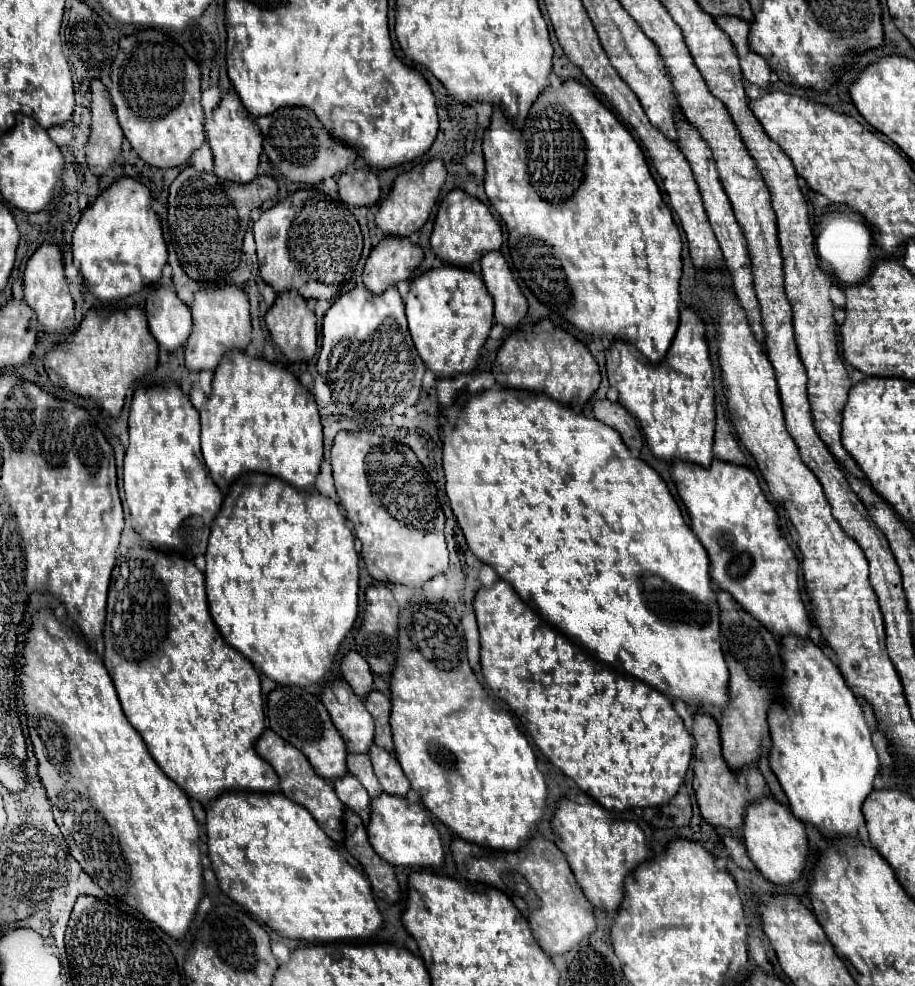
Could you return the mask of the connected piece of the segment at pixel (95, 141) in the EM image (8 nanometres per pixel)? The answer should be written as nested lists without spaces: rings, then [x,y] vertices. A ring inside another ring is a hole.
[[[99,80],[91,82],[91,136],[87,142],[87,164],[95,176],[103,176],[121,154],[123,132],[117,122],[109,92]]]

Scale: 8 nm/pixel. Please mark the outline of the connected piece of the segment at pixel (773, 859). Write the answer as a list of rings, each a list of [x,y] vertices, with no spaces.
[[[763,798],[763,802],[755,802],[755,806],[747,808],[743,842],[747,846],[747,854],[753,860],[753,864],[775,886],[797,882],[807,866],[809,848],[805,826],[799,824],[799,820],[791,814],[791,810],[783,808],[773,798]]]

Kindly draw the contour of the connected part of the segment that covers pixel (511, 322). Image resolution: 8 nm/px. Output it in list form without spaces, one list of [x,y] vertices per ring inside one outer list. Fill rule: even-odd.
[[[501,252],[483,256],[481,278],[495,300],[495,322],[509,330],[515,328],[527,314],[527,300]]]

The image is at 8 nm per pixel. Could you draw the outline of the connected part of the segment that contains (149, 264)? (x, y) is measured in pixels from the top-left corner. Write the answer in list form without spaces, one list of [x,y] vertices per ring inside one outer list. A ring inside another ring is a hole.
[[[121,178],[109,186],[81,216],[73,232],[73,264],[79,268],[87,290],[101,302],[115,302],[141,292],[149,284],[157,284],[167,264],[167,248],[157,214],[151,210],[149,190],[131,178]]]

